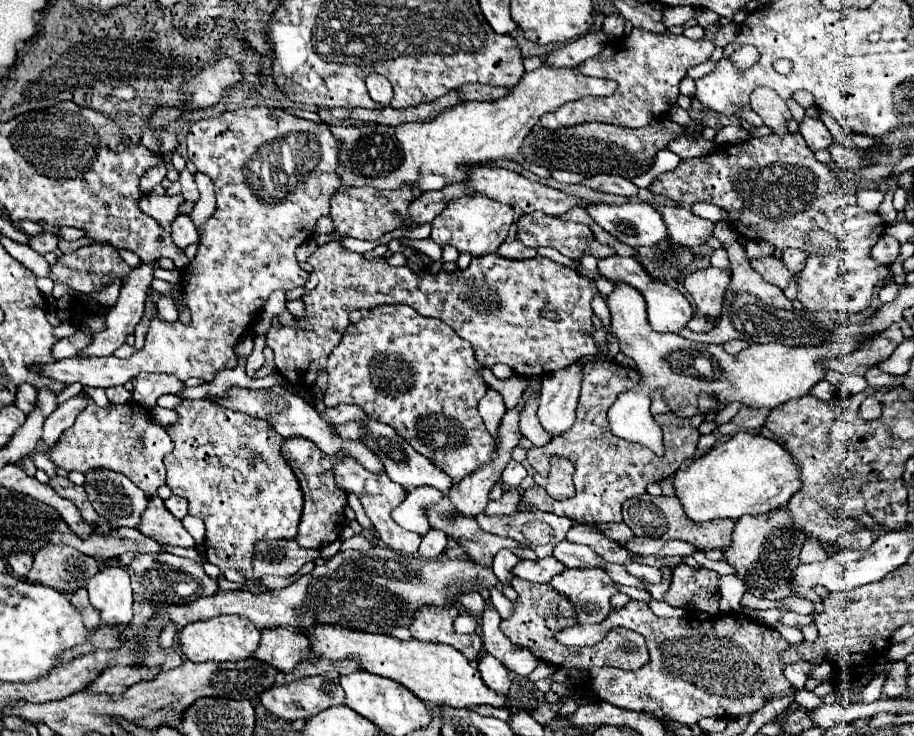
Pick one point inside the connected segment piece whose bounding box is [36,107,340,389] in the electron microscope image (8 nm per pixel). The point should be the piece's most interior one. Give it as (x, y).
(274, 173)

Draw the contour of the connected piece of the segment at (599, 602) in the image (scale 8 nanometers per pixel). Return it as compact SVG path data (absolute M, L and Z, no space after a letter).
M604 567L566 569L552 579L552 587L576 605L578 621L602 623L610 613L610 597L618 593L616 583L604 571Z

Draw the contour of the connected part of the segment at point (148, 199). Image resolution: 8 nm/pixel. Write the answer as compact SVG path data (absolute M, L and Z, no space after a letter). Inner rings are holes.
M142 195L140 199L140 209L154 217L162 227L170 225L176 217L178 217L178 205L184 201L182 195L176 195L176 197L170 197L170 195Z

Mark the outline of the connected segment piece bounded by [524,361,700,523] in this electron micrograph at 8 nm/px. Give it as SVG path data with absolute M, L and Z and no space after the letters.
M588 361L584 365L576 423L566 433L552 437L548 445L528 451L528 461L540 475L548 473L550 455L562 455L574 461L576 495L572 499L556 501L556 499L550 499L542 487L534 485L532 489L524 491L524 501L528 501L530 505L536 505L536 509L540 511L552 511L556 515L572 517L574 521L620 523L622 521L620 507L626 499L644 493L646 485L650 483L660 483L662 479L672 477L688 459L696 455L696 445L700 439L698 429L690 427L688 419L676 419L670 413L666 413L666 419L660 419L660 427L664 431L664 457L656 457L648 447L618 439L610 433L608 419L606 419L610 405L616 401L616 397L622 391L636 385L638 379L640 379L640 373L636 369L622 367L614 361L602 361L602 363Z

